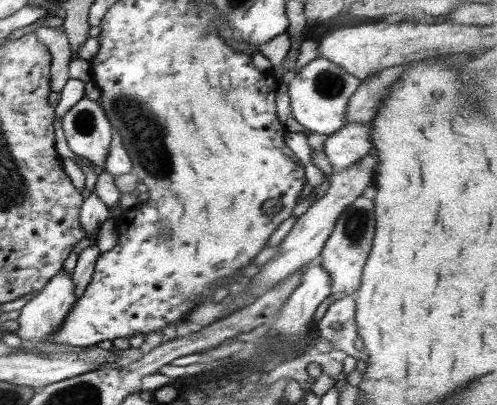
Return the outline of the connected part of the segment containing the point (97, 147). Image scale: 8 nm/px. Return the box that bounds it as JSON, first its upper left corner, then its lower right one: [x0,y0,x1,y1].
[60,97,114,168]

